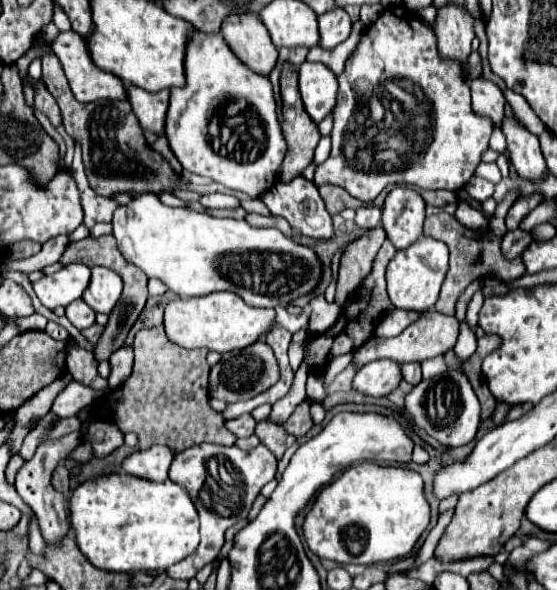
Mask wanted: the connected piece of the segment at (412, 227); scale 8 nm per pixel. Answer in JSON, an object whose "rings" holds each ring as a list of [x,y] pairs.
{"rings":[[[397,186],[393,188],[383,206],[383,230],[397,250],[409,248],[423,234],[425,202],[411,190]]]}

